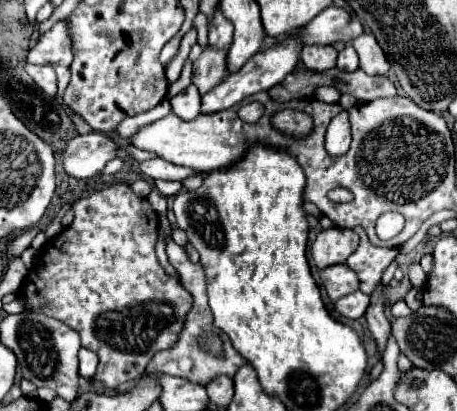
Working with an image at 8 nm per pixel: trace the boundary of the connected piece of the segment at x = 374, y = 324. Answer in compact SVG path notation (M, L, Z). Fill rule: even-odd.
M382 284L378 286L378 290L370 296L370 308L366 312L366 320L368 320L368 328L376 340L376 350L378 350L378 358L382 358L382 352L386 348L386 342L390 338L390 320L384 314L384 296L382 296Z

